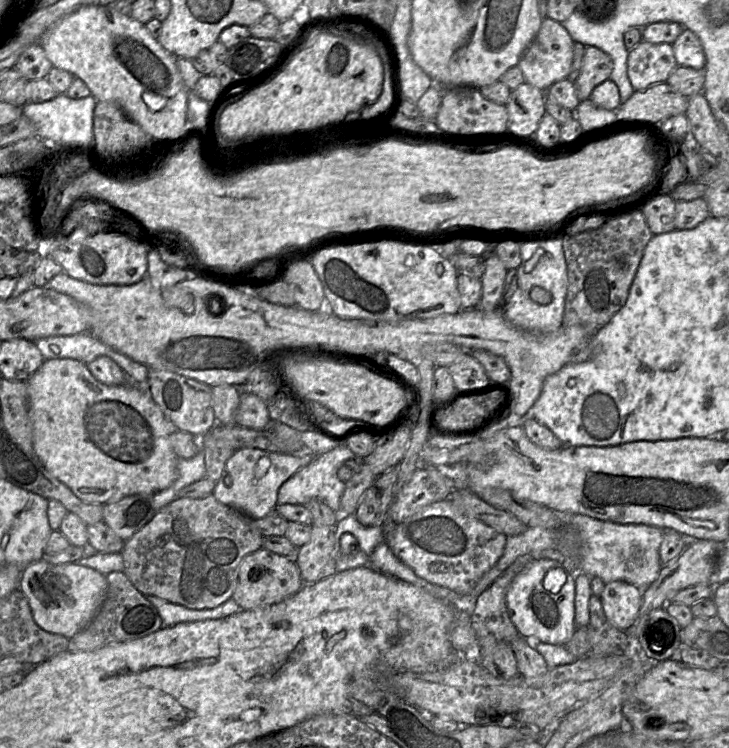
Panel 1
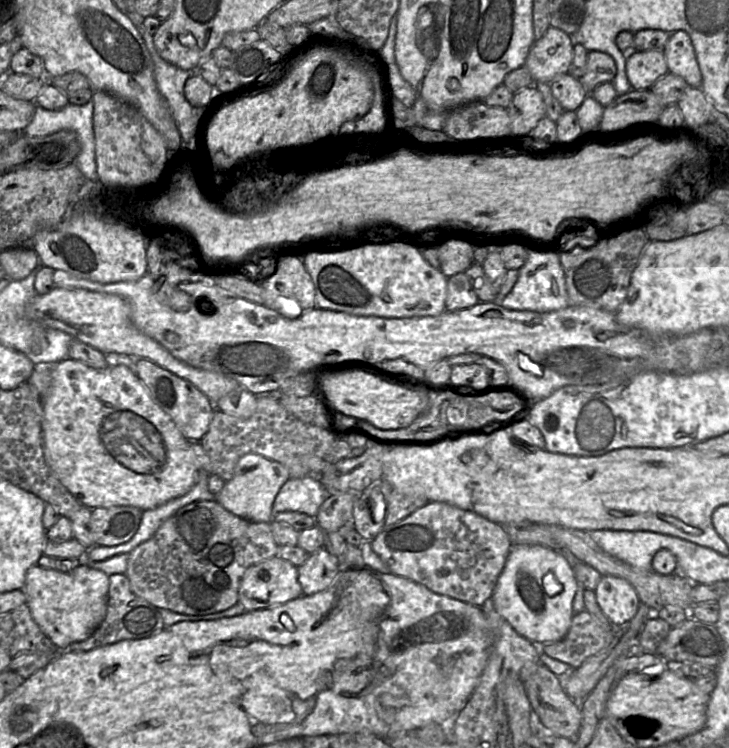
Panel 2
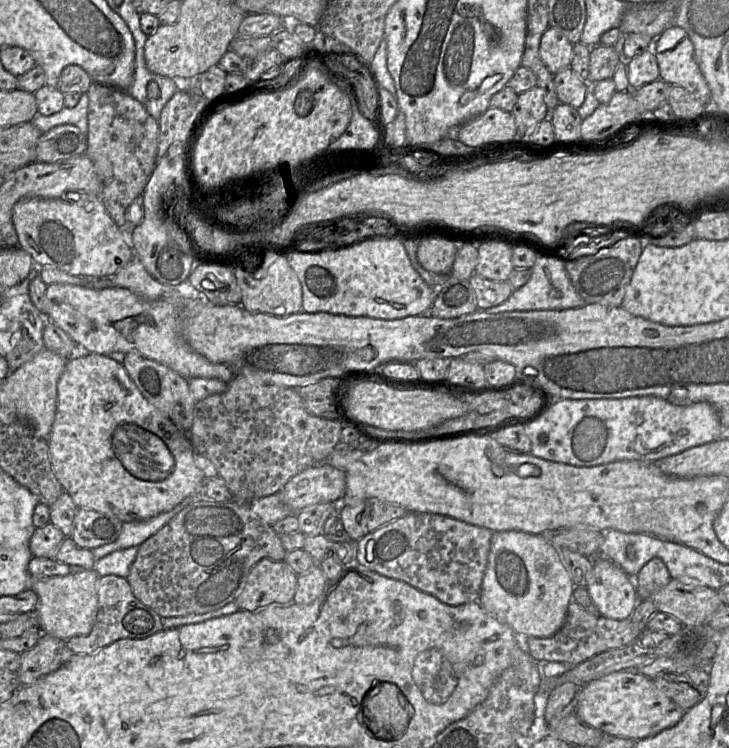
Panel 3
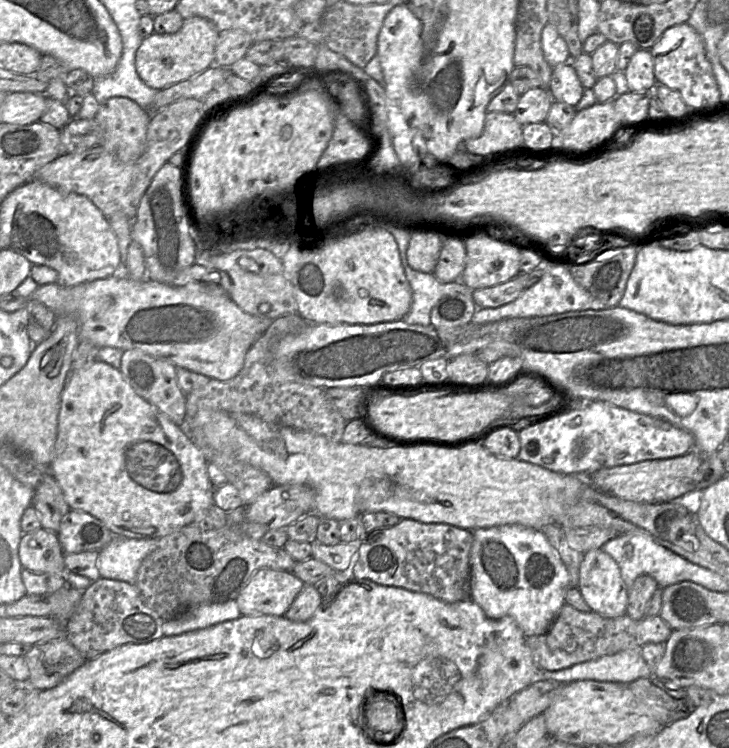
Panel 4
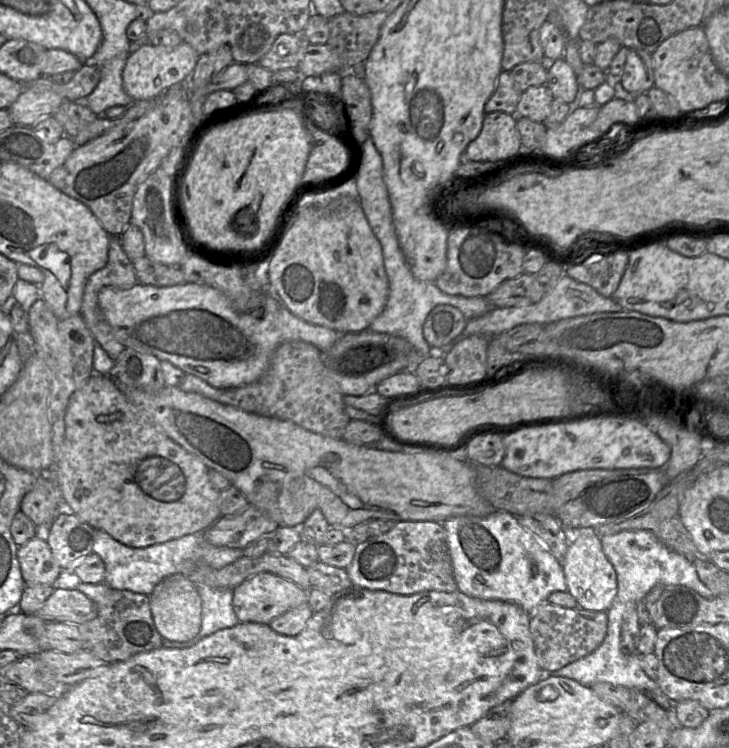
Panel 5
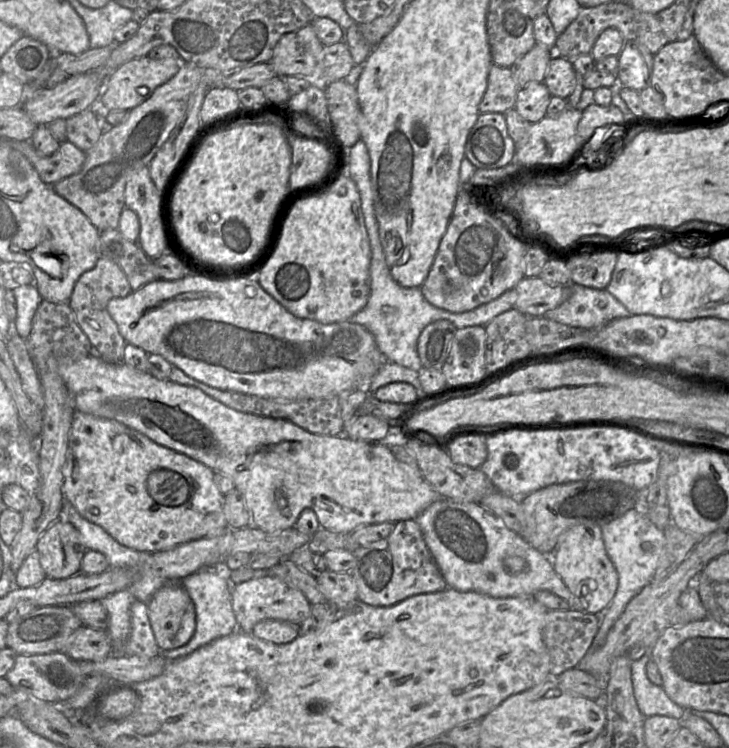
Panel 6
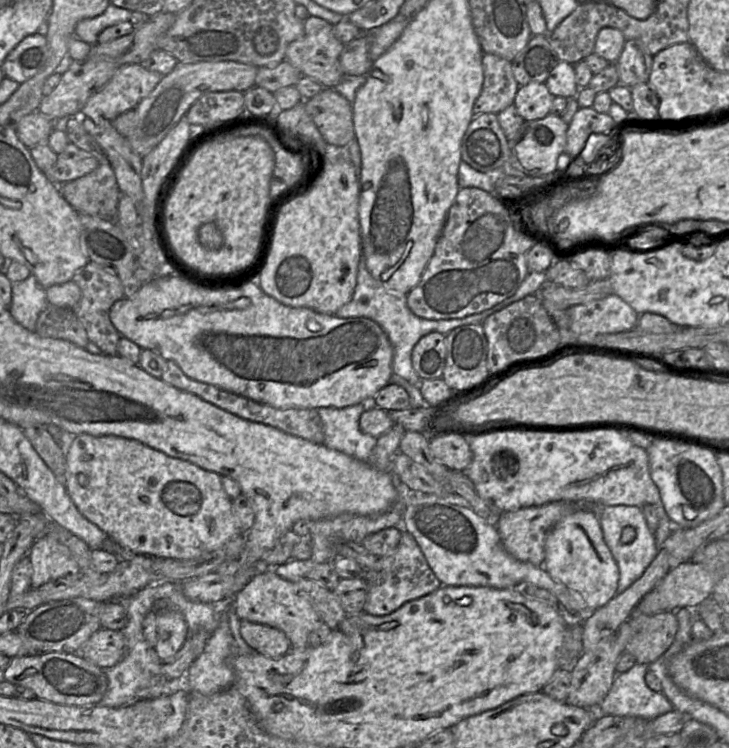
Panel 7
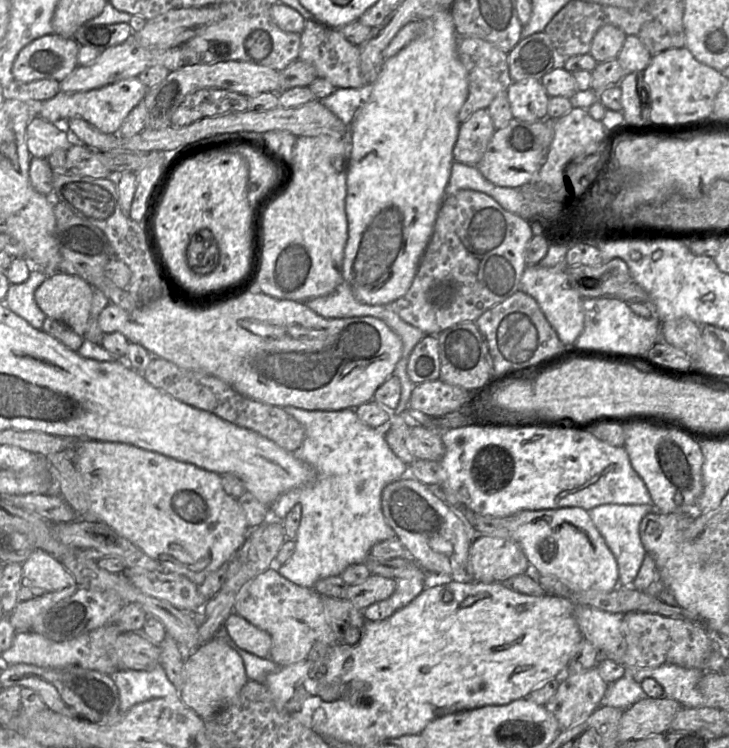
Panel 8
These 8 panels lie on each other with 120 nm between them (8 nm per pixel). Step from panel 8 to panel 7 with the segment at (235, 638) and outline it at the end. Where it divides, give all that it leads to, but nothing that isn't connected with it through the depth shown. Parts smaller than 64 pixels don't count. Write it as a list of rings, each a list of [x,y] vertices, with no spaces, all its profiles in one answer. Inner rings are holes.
[[[241,620],[240,634],[249,647],[268,658],[279,659],[291,650],[284,632],[264,624]]]

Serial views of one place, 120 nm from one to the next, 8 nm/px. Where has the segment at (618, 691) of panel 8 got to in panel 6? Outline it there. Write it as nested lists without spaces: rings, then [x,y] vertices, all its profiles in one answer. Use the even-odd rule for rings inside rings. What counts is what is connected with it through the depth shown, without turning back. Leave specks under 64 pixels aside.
[[[648,651],[631,663],[633,693],[640,712],[645,718],[662,715],[682,720],[686,710],[672,701],[662,686],[655,685],[648,679],[646,665],[650,659]]]

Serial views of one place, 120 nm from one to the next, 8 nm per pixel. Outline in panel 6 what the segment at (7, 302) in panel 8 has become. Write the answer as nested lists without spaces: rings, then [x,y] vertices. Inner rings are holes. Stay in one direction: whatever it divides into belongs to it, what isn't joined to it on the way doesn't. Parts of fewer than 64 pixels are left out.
[[[34,284],[11,285],[11,289],[17,306],[17,316],[12,323],[12,332],[27,339],[31,332],[32,319],[43,298]]]

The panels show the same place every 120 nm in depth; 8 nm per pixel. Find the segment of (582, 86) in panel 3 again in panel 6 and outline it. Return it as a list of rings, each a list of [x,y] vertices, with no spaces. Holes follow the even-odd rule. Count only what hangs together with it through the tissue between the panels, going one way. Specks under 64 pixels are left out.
[[[562,57],[551,58],[543,82],[551,96],[567,99],[576,85],[576,71],[572,62]]]

